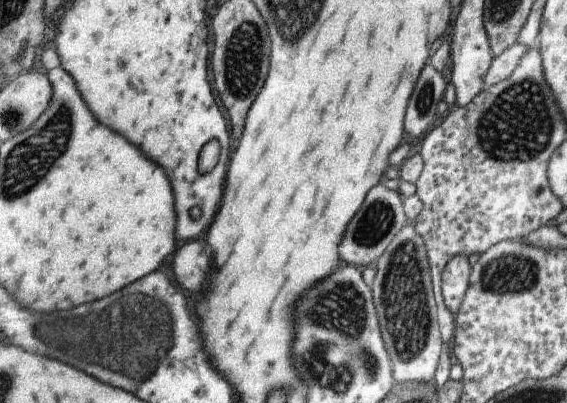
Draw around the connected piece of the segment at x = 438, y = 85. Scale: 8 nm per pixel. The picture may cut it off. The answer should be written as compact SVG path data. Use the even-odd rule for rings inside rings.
M426 66L422 70L406 110L404 128L408 136L421 140L439 121L436 108L443 100L446 86L441 72L434 72L432 66Z

